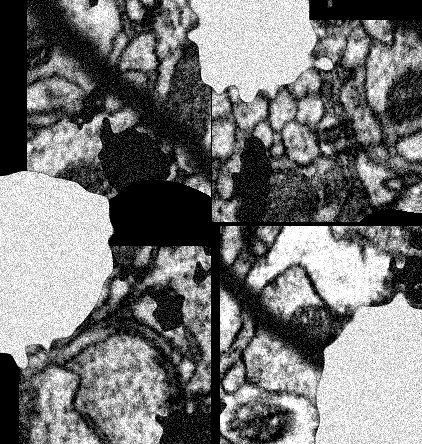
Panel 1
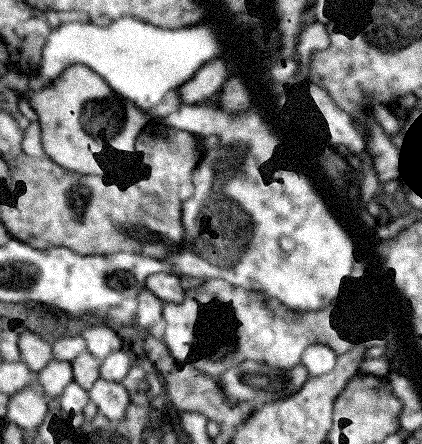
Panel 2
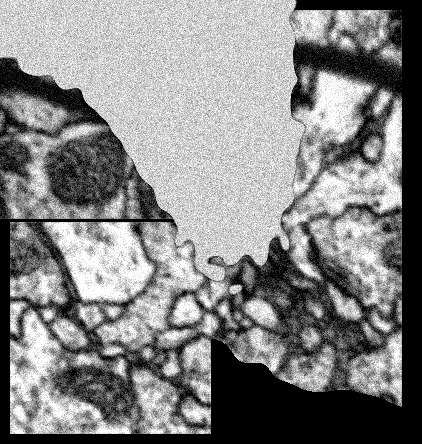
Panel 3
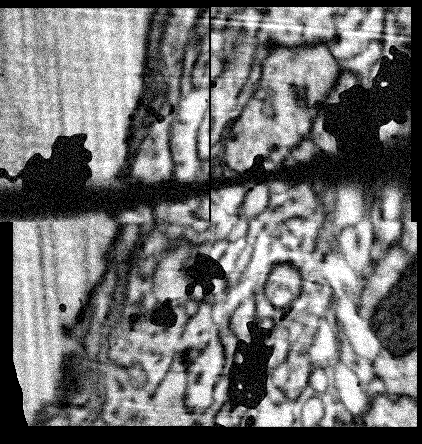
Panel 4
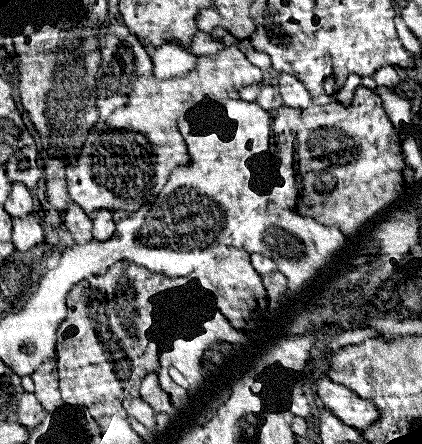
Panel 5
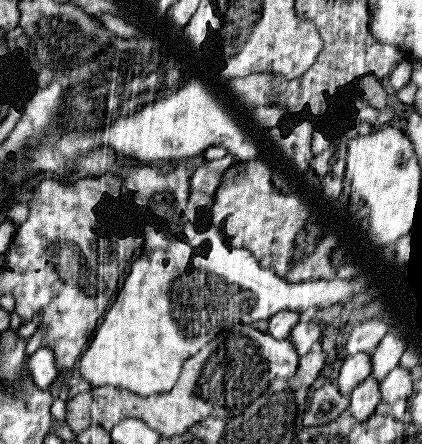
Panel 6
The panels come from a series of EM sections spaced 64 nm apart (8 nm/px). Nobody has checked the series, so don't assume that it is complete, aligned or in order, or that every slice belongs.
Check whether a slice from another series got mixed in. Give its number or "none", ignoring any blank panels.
4

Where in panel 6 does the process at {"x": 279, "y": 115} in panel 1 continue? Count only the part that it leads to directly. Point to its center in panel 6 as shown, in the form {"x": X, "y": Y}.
{"x": 386, "y": 358}

